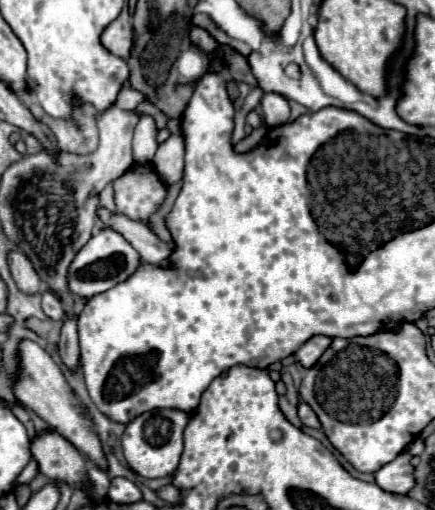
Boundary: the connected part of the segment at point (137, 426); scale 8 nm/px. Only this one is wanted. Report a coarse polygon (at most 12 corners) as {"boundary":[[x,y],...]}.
{"boundary":[[152,410],[122,434],[142,478],[174,474],[190,416]]}

